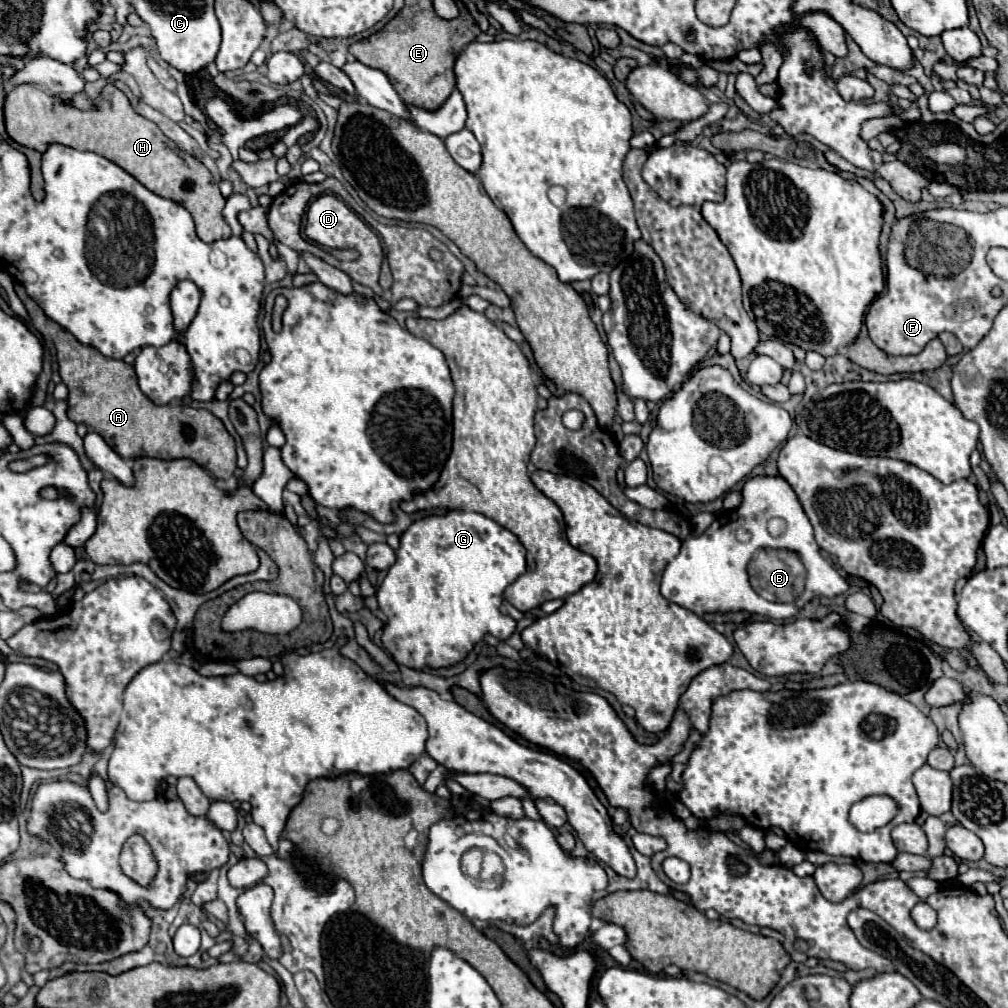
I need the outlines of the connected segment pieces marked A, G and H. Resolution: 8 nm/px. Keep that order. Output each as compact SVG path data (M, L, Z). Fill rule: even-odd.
M15 283L15 293L29 311L31 325L55 343L57 365L63 383L69 389L67 417L75 423L85 423L99 433L109 447L123 459L155 457L155 459L191 459L209 471L215 479L229 479L237 469L235 441L225 431L223 423L207 409L195 409L189 405L155 405L149 401L139 385L133 367L125 361L109 359L97 349L81 345L69 331L51 321L39 305L25 293L21 283Z
M449 511L447 515L433 515L415 521L403 535L397 551L397 561L389 567L383 583L377 591L379 609L387 615L387 627L383 629L383 647L393 659L411 669L441 669L461 663L467 653L487 633L507 639L515 631L515 621L501 615L499 607L503 591L519 575L525 573L525 547L519 539L499 527L493 519L479 513Z
M23 83L13 87L5 99L7 135L15 143L31 147L39 153L45 153L45 149L53 143L61 143L79 151L93 151L113 159L113 163L129 171L129 175L133 175L141 185L149 187L149 191L155 195L181 203L193 215L201 241L213 243L217 239L231 237L231 229L221 215L225 199L219 191L219 185L215 189L213 175L201 161L181 151L153 121L137 115L125 93L117 87L107 85L97 107L99 109L79 111L61 103L57 97L43 93L35 85Z

